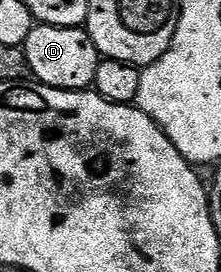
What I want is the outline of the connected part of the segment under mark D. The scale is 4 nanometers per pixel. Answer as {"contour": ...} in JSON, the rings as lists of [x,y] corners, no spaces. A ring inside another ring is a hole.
{"contour":[[[47,23],[36,25],[32,33],[28,33],[24,50],[37,82],[65,91],[93,88],[100,56],[92,37],[82,27],[53,27]]]}

